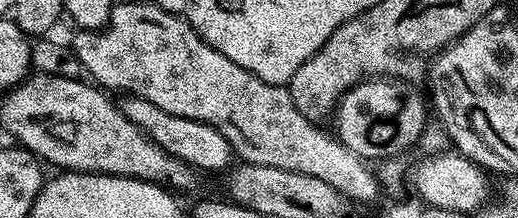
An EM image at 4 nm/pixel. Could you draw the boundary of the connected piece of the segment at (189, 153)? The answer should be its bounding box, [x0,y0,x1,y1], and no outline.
[120,96,236,172]

